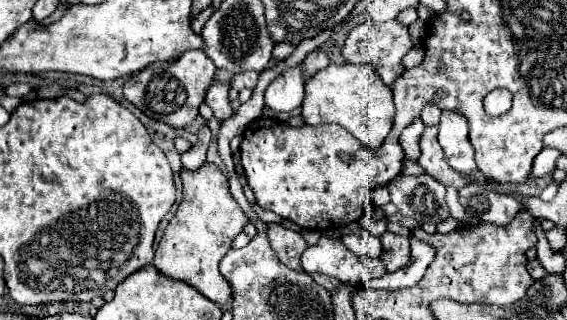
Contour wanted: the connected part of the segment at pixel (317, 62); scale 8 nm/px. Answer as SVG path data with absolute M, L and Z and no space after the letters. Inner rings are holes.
M315 49L315 51L309 53L309 55L303 59L303 63L301 63L301 67L303 67L303 77L309 79L309 77L313 77L319 69L325 69L327 65L329 65L327 53L323 53L321 49Z

